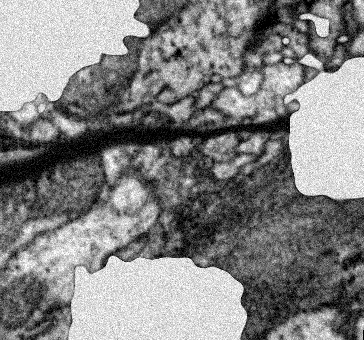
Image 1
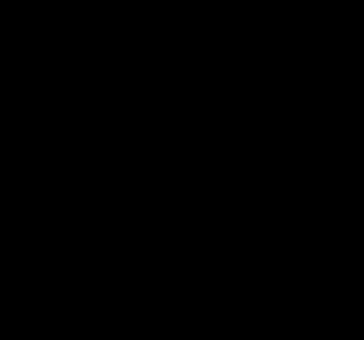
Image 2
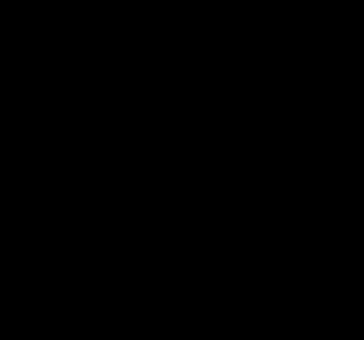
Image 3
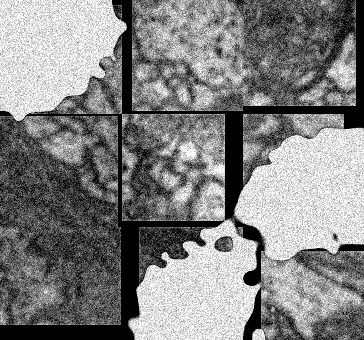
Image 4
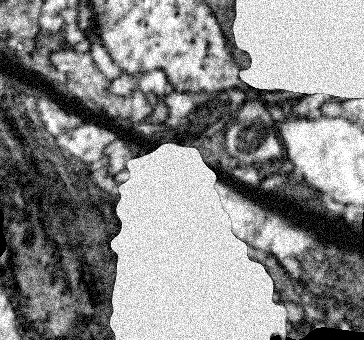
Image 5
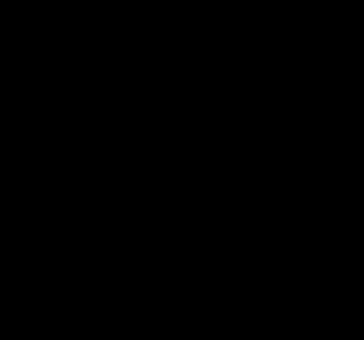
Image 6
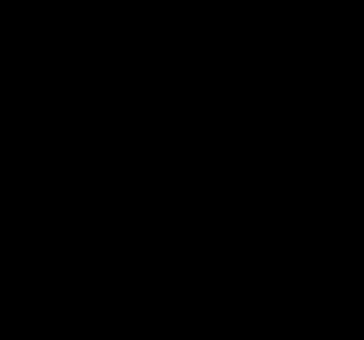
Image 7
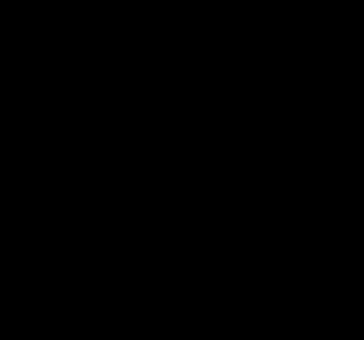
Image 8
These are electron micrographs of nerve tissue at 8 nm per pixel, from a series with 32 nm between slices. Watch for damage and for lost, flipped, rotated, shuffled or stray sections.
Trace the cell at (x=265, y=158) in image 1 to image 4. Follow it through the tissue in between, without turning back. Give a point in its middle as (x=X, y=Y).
(x=86, y=183)

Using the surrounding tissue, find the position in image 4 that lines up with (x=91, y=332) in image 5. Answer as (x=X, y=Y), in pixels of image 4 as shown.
(x=84, y=300)

